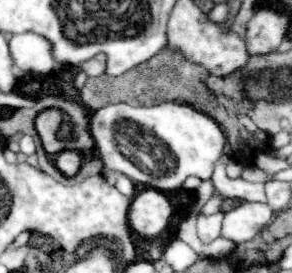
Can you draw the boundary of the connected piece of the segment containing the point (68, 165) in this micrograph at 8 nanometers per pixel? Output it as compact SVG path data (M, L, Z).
M76 150L61 151L59 155L55 155L55 167L65 175L65 177L73 177L77 175L77 167L81 167L83 160Z

